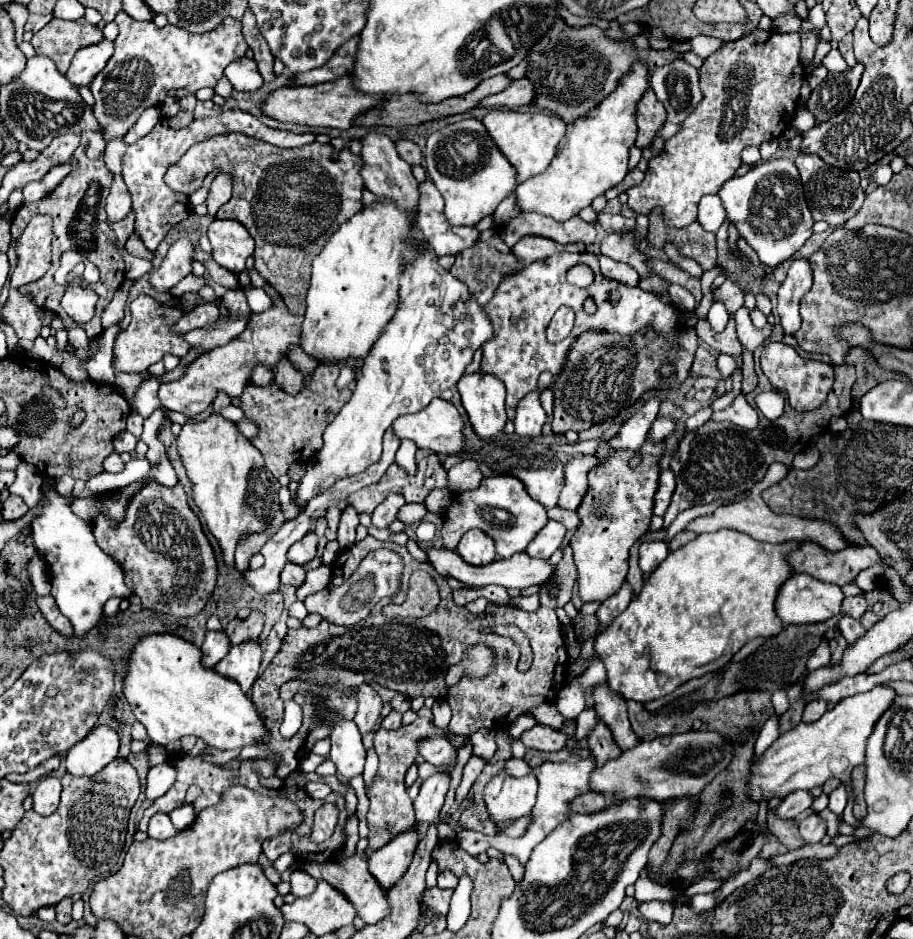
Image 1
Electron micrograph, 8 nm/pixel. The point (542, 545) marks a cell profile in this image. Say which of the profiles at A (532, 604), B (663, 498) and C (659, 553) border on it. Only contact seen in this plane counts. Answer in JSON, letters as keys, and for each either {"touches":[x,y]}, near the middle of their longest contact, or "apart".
{"A":"apart","B":"apart","C":"apart"}

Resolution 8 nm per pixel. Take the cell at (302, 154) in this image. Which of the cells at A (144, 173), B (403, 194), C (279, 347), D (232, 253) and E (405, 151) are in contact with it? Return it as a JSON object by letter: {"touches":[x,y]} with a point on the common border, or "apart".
{"A":{"touches":[220,135]},"B":{"touches":[360,169]},"C":{"touches":[283,300]},"D":{"touches":[241,225]},"E":"apart"}

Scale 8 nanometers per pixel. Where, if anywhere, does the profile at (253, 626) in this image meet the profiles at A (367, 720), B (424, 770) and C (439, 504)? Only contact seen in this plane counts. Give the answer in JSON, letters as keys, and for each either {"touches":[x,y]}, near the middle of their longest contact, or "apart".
{"A":"apart","B":"apart","C":"apart"}

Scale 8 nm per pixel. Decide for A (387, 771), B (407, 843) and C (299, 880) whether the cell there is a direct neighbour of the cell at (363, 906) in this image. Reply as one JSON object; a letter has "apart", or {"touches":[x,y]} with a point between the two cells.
{"A":{"touches":[368,844]},"B":{"touches":[374,876]},"C":{"touches":[309,874]}}

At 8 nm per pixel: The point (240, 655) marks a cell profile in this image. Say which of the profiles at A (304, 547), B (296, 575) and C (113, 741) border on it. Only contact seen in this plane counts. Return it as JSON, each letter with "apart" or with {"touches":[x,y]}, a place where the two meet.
{"A":"apart","B":"apart","C":"apart"}

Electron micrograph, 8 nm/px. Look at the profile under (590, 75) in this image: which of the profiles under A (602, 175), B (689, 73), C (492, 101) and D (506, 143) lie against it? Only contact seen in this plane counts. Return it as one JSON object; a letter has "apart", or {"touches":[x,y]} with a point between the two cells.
{"A":{"touches":[613,90]},"B":{"touches":[666,63]},"C":{"touches":[535,87]},"D":{"touches":[557,115]}}

